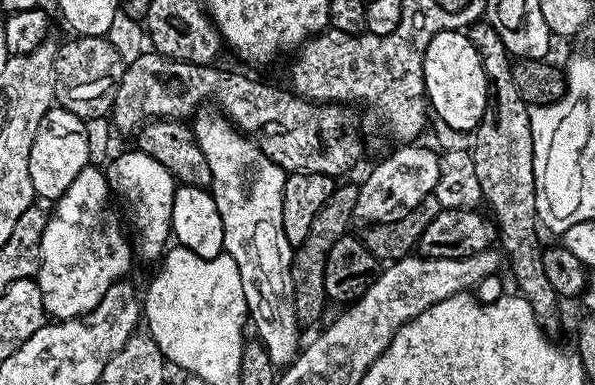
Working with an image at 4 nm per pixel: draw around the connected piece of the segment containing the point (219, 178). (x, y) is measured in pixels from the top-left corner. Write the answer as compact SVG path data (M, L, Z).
M199 110L193 116L192 130L210 170L212 194L216 209L220 209L220 221L224 221L224 251L236 261L236 269L240 269L244 307L250 310L250 319L258 330L257 338L268 349L274 364L289 365L300 350L300 320L298 310L294 308L290 268L294 248L288 237L284 237L282 224L287 172L265 154L255 140L254 144L245 139L224 116L206 110Z

